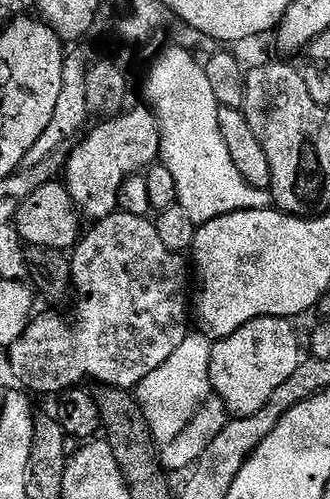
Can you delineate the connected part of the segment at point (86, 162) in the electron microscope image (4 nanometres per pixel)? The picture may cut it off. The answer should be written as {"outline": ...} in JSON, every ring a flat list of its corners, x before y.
{"outline":[[131,106,113,117,103,118,99,127,92,128,74,148,69,148,64,182,79,212,90,221,115,214,119,210,118,194,126,178,149,168,159,158,158,122,149,106,141,106]]}

